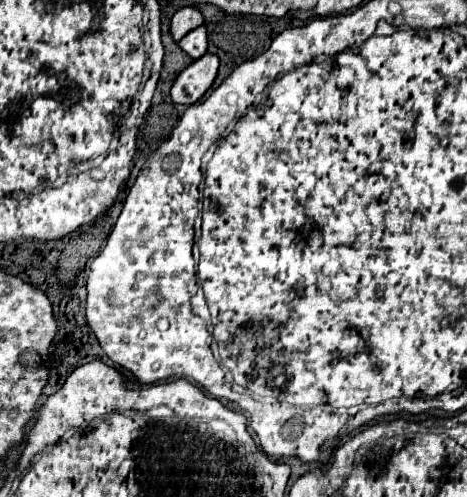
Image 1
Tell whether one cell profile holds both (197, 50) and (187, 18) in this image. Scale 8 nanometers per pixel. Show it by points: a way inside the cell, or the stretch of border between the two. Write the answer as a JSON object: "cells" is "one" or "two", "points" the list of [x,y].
{"cells":"two","points":[[179,43],[181,41],[181,38],[184,38],[189,32],[191,32],[191,30],[194,30],[195,28],[202,26],[204,23]]}

